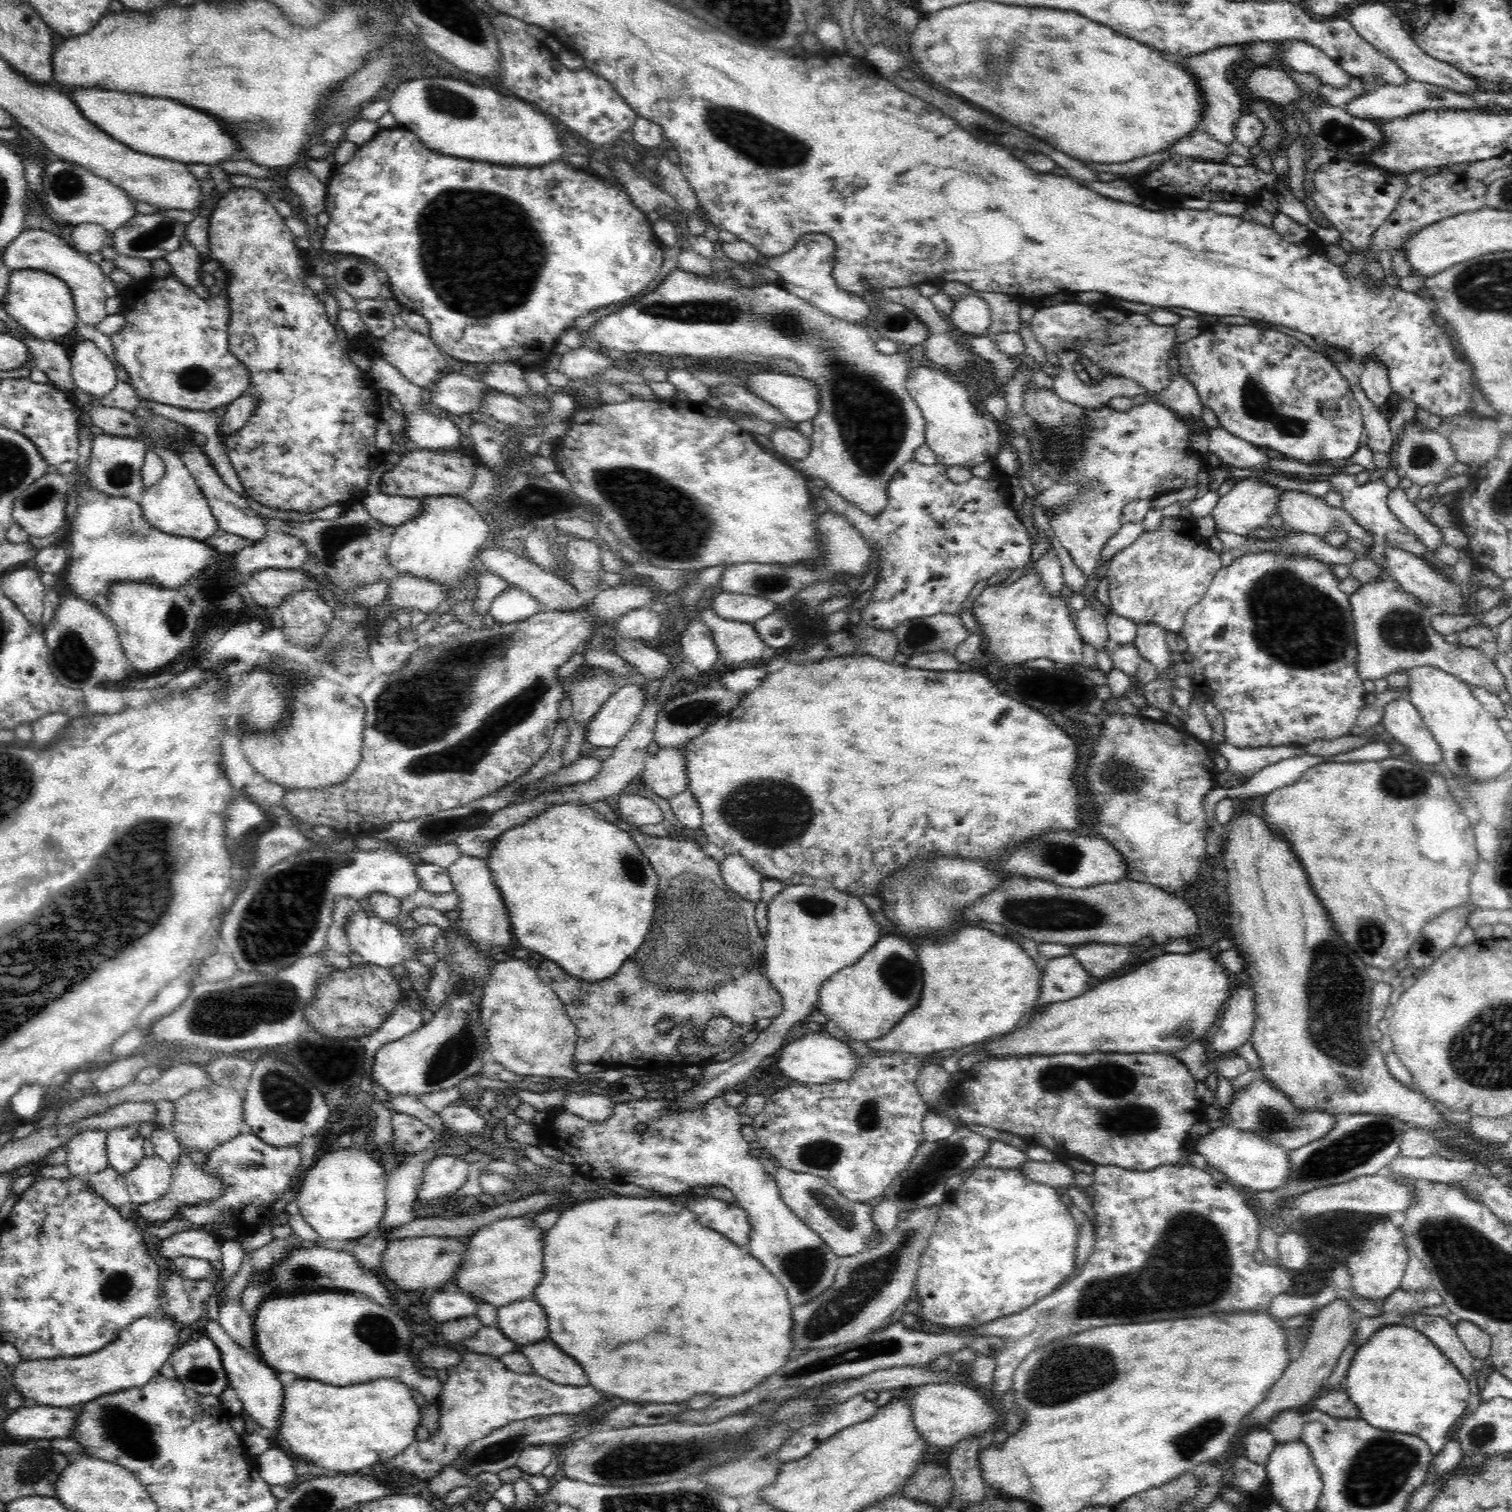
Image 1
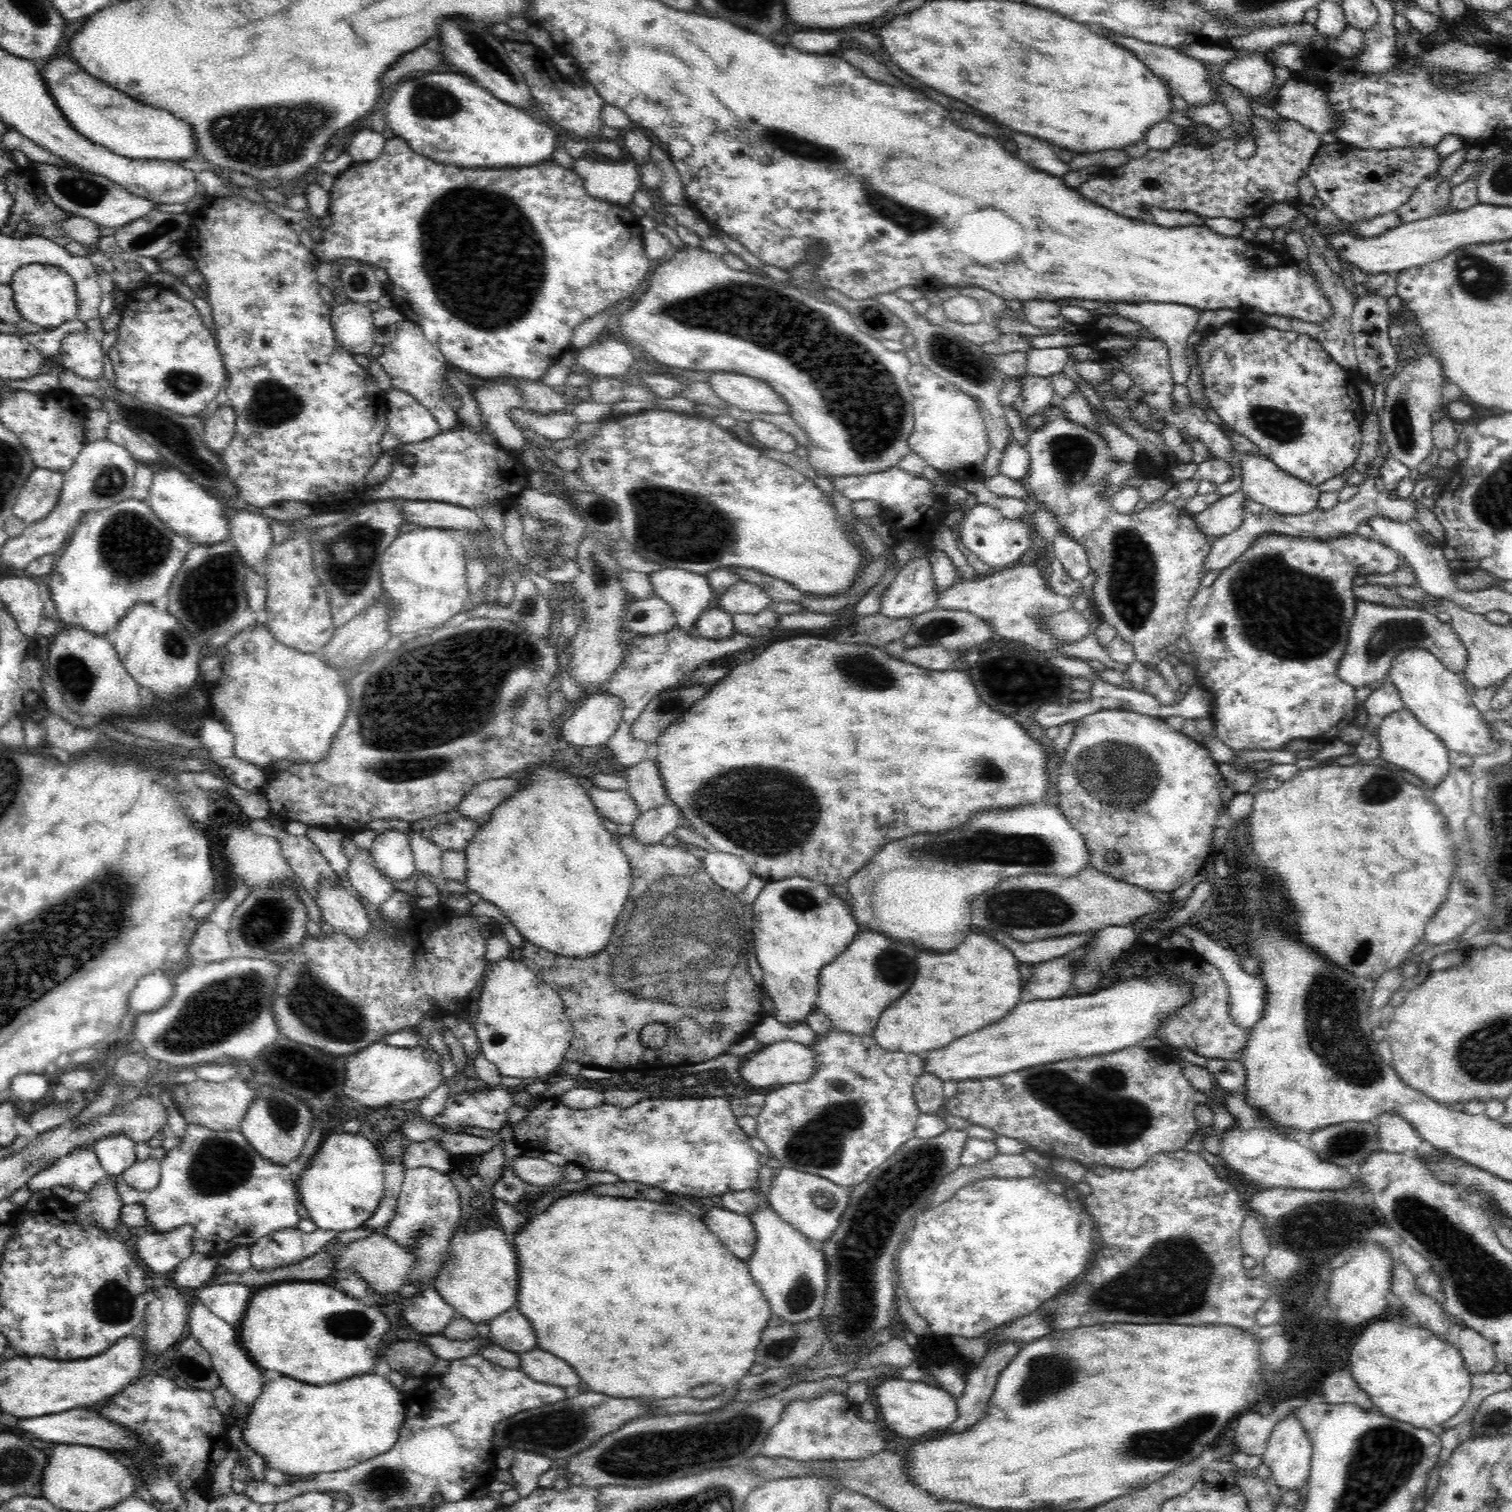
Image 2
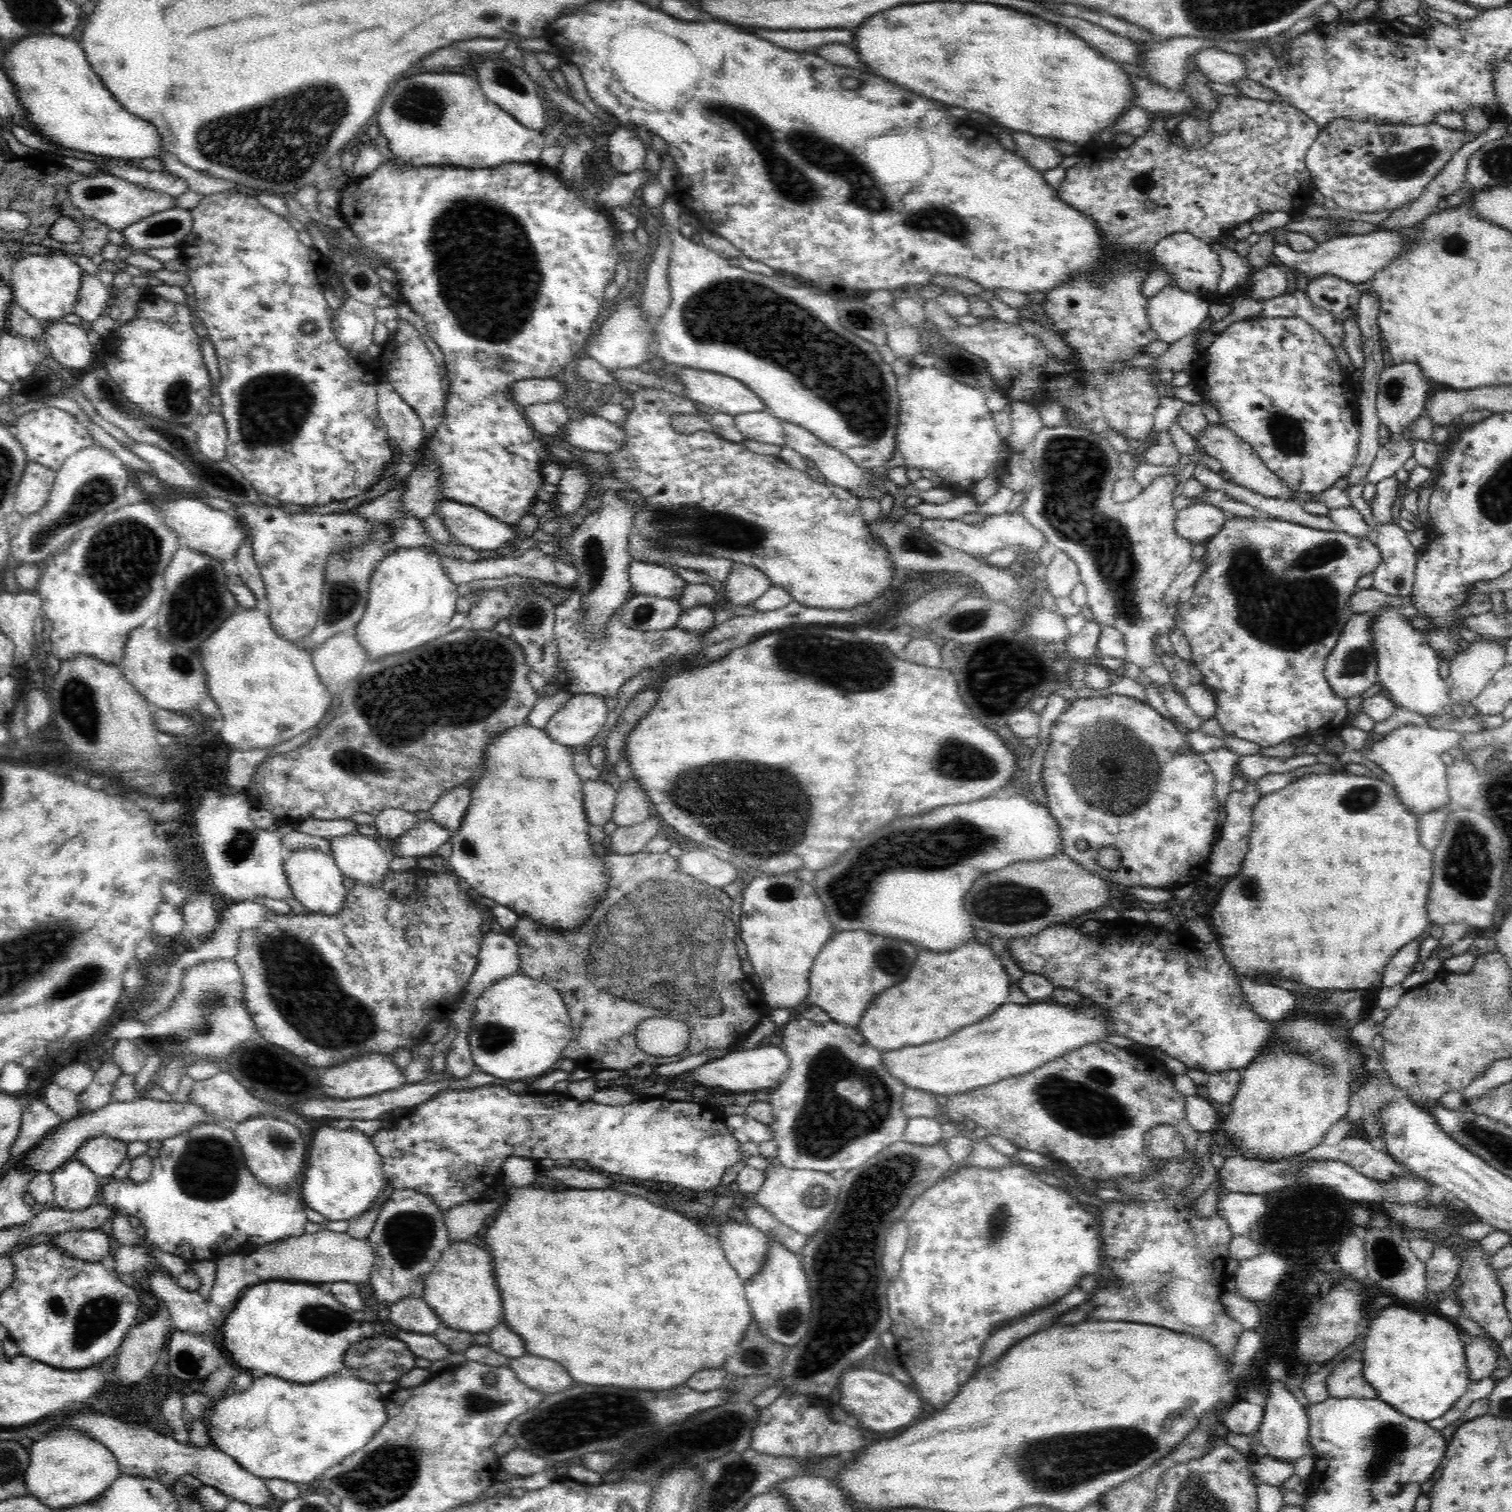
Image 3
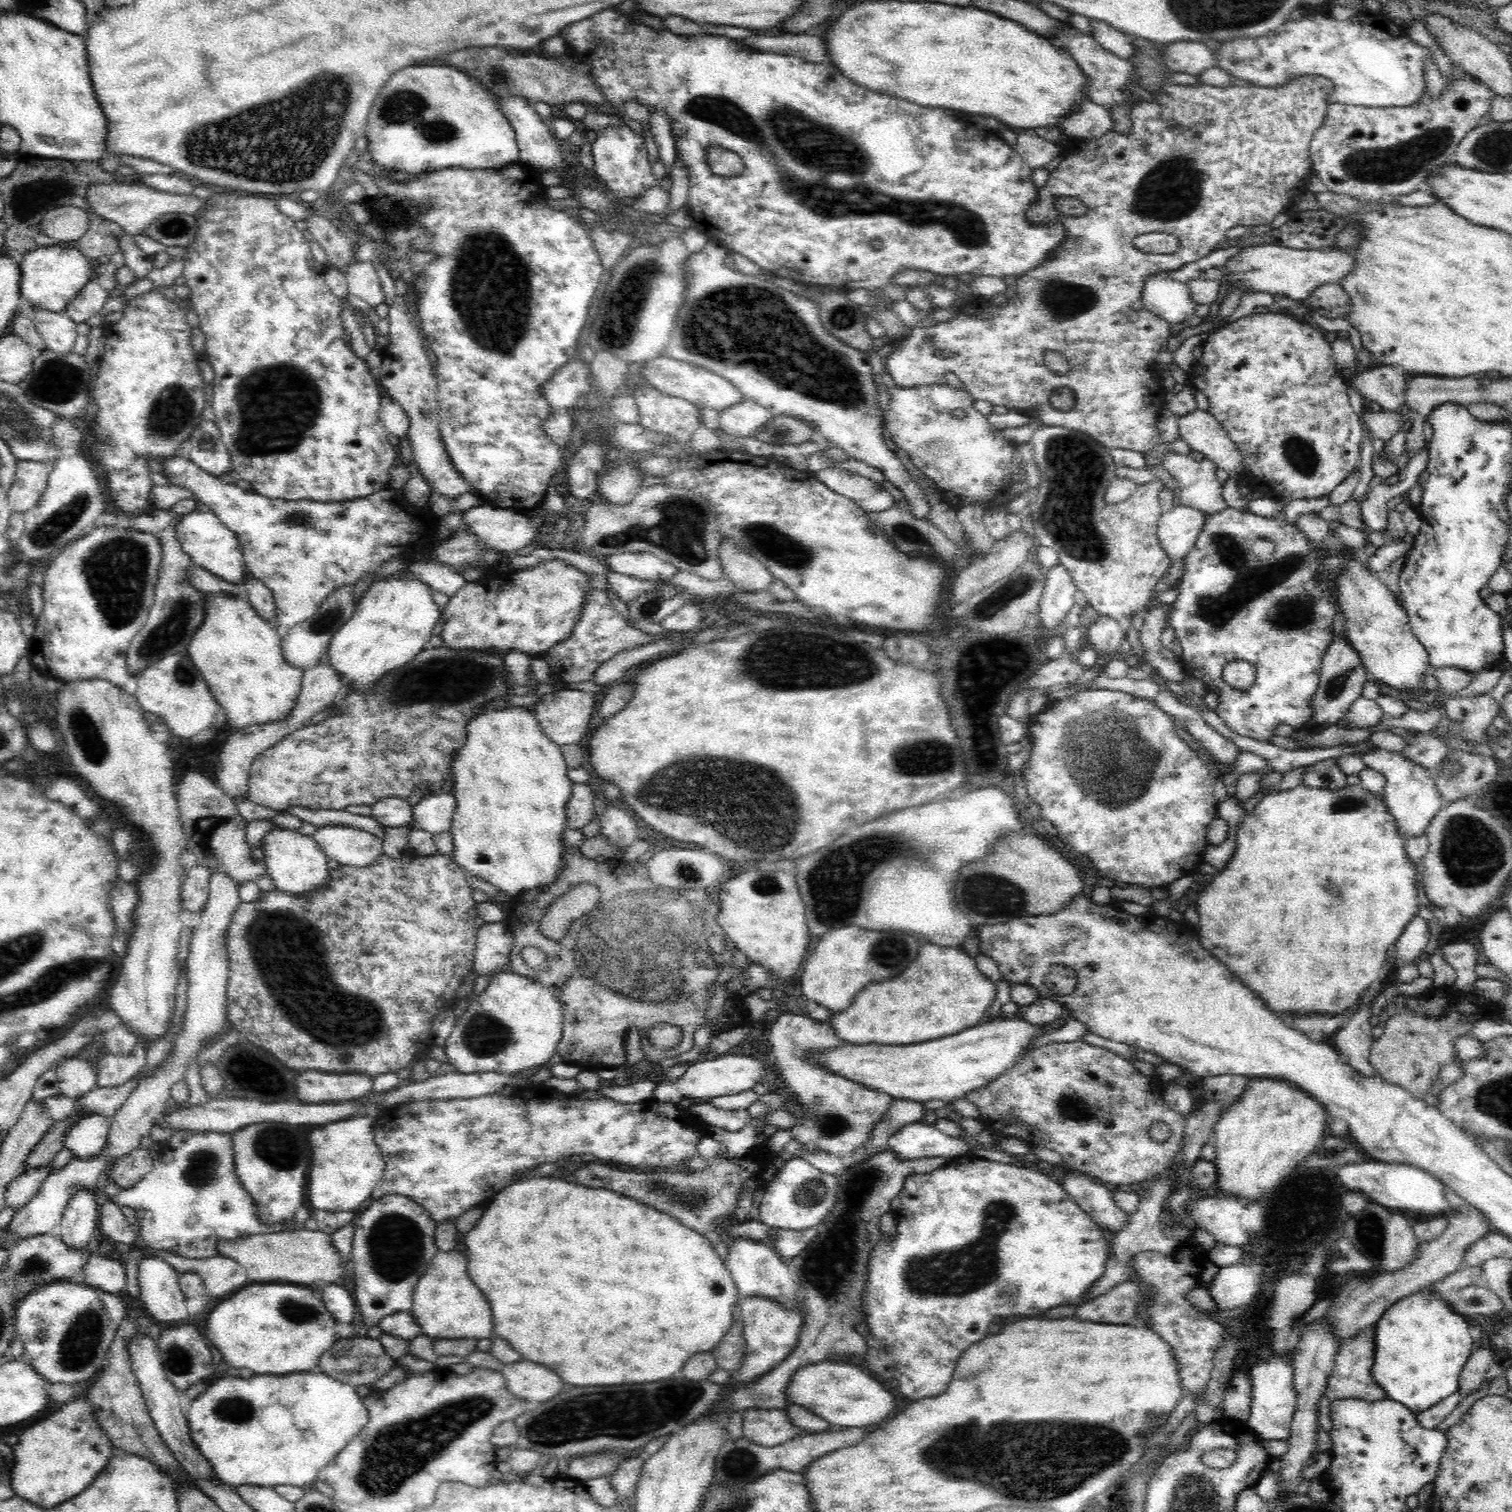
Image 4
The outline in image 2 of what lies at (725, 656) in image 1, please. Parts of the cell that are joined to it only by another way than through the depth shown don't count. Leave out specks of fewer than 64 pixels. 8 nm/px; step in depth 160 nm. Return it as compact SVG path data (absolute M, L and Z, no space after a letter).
M715 607L705 609L698 618L695 630L697 636L708 640L722 640L722 638L728 640L736 632L736 627L729 612Z

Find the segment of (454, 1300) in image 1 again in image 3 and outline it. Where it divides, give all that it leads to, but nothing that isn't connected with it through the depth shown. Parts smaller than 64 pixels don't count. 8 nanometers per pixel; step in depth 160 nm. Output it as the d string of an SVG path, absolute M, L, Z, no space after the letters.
M402 1298L390 1308L390 1321L404 1331L434 1335L442 1324L438 1314L420 1298Z

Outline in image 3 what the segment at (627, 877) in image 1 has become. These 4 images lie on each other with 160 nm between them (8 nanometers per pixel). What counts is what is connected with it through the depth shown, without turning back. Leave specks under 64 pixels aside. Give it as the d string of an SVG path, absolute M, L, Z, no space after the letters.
M524 725L524 726L514 726L514 728L506 728L503 729L500 734L496 734L494 736L494 740L490 742L490 746L486 746L486 756L484 756L486 762L486 768L484 768L484 772L480 774L473 782L470 783L470 789L472 789L473 796L471 797L472 803L470 809L467 811L467 814L463 818L462 825L460 826L458 832L453 836L451 840L452 843L452 854L451 858L446 861L446 865L452 866L452 869L455 871L455 875L459 878L462 878L464 882L467 882L470 885L470 889L474 889L485 902L489 902L491 904L501 904L502 906L508 906L510 910L516 912L516 914L520 917L520 919L525 919L528 916L527 921L529 918L532 918L531 923L533 920L535 922L539 922L541 926L544 926L548 931L551 933L560 933L562 935L570 935L571 933L576 933L580 931L586 922L588 922L588 918L590 918L590 914L594 912L594 910L603 902L606 898L606 890L608 890L608 884L610 884L610 875L607 872L607 868L605 868L605 863L596 855L596 851L594 851L594 847L592 847L592 839L589 836L589 829L591 828L590 822L588 821L588 817L586 815L586 810L584 809L584 802L583 802L583 793L582 793L582 782L583 780L578 776L578 773L575 771L573 765L573 758L572 752L568 749L567 746L558 744L558 742L554 741L554 739L549 737L549 734L546 732L545 729L538 729L532 725Z

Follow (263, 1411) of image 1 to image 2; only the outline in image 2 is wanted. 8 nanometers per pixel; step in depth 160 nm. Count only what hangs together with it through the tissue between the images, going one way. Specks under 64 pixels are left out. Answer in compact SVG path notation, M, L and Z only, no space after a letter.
M200 1300L191 1302L189 1325L191 1336L194 1336L198 1343L206 1348L206 1351L211 1355L214 1369L219 1374L221 1383L226 1387L226 1390L235 1399L247 1404L248 1409L252 1408L252 1404L262 1394L265 1382L262 1379L262 1369L258 1368L258 1365L250 1359L247 1351L241 1346L240 1335L236 1329L214 1315Z

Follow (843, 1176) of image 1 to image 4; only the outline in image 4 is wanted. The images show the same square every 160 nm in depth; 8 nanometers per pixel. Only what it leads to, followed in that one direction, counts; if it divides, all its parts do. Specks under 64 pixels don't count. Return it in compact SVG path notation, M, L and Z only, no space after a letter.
M781 1014L771 1025L769 1036L772 1054L776 1056L776 1064L782 1075L783 1096L794 1098L804 1108L804 1117L797 1119L796 1124L788 1129L793 1140L797 1140L809 1152L817 1149L827 1150L834 1156L849 1160L850 1156L854 1154L854 1150L860 1150L868 1142L868 1138L872 1136L872 1130L884 1118L894 1098L890 1097L888 1093L874 1091L862 1083L847 1080L844 1076L839 1076L834 1071L826 1069L824 1065L818 1065L818 1063L806 1059L808 1052L816 1052L816 1050L822 1052L822 1050L832 1050L832 1048L849 1044L848 1041L843 1041L836 1035L830 1022L817 1021L808 1015Z

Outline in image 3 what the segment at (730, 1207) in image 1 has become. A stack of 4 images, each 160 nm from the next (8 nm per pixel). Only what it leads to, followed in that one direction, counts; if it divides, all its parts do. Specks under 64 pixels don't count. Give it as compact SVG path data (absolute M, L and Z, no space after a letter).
M734 1219L719 1226L719 1241L738 1277L750 1282L763 1267L769 1238L765 1232Z

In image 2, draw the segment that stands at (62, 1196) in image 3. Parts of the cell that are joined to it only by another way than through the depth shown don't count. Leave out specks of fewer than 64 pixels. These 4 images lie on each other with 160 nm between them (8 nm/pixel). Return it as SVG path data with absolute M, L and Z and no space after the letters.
M84 1145L68 1152L48 1168L36 1173L25 1186L31 1192L48 1190L54 1186L68 1186L85 1194L106 1175L92 1145Z

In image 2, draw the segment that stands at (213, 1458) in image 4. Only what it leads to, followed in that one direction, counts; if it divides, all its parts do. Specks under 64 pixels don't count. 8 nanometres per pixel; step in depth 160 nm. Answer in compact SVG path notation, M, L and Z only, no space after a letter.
M368 1373L326 1385L306 1384L281 1376L264 1384L262 1394L249 1408L249 1416L239 1425L246 1424L243 1441L248 1450L262 1455L264 1464L284 1474L304 1477L344 1470L390 1450L398 1442L400 1428L406 1419L406 1408L406 1393L396 1389L386 1376Z

